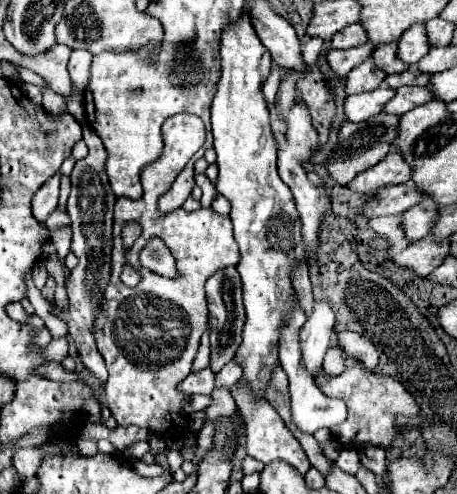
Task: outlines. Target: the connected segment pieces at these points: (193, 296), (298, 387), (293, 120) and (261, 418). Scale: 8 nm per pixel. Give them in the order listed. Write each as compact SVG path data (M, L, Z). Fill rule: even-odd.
M118 197L114 207L112 271L102 305L106 323L102 329L102 339L98 339L98 351L110 373L106 381L106 403L118 425L136 425L150 429L156 435L174 435L188 425L188 417L182 415L186 397L178 393L176 385L190 375L200 337L208 327L204 283L220 267L236 263L238 245L232 235L230 217L218 215L212 207L160 213L156 199L142 197L134 201L128 197ZM128 221L142 225L142 237L130 249L130 265L142 273L138 287L126 287L120 281L122 265L126 261L120 233ZM154 237L160 237L176 258L176 279L164 279L140 265L138 253L146 241L152 241ZM154 419L160 419L162 427L154 427Z
M294 299L294 309L290 309L290 323L286 325L286 333L282 333L282 369L286 371L288 379L290 379L290 397L292 397L292 419L294 419L294 425L304 431L304 433L314 433L322 427L326 429L332 429L340 423L346 421L348 417L348 411L346 411L346 405L344 401L338 401L338 399L330 399L326 397L320 387L312 381L312 377L306 373L306 369L302 367L300 363L300 343L298 343L298 333L300 333L300 327L304 325L306 321L306 315L304 311L300 309L298 305L298 299Z
M296 101L294 107L286 113L286 125L288 125L286 141L284 143L276 141L276 147L278 147L278 173L294 195L294 201L296 201L296 207L298 207L298 213L300 213L302 225L304 225L302 227L302 237L304 237L304 243L306 243L306 251L310 255L310 253L316 253L316 249L318 249L318 243L316 243L318 241L318 229L320 229L324 213L330 211L328 195L324 195L320 187L316 187L314 183L308 181L308 177L304 173L304 167L302 167L302 163L310 159L312 149L318 147L318 133L310 123L308 109L300 101Z
M238 385L232 387L232 397L236 405L242 409L242 415L246 417L246 453L262 463L272 463L272 461L286 461L292 465L298 473L306 473L310 469L310 461L306 453L302 451L300 443L292 437L280 415L274 411L274 407L268 401L254 401L254 397L246 397L246 393L238 393Z

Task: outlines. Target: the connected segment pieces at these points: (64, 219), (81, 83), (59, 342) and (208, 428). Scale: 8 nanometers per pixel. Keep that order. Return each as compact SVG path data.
M56 209L56 211L48 217L48 221L46 221L46 227L48 227L50 231L60 229L60 227L68 227L68 225L70 225L70 217L68 217L66 211L60 211L60 209Z
M72 50L68 70L72 83L83 93L90 78L90 66L93 55L86 50Z
M58 337L58 339L52 339L44 351L44 357L48 361L62 361L64 357L68 355L68 341L66 337Z
M206 421L206 423L202 425L202 429L196 433L196 443L198 443L198 447L202 447L204 451L208 451L210 445L212 445L212 439L214 439L214 423L212 423L212 421Z

